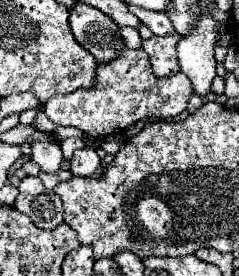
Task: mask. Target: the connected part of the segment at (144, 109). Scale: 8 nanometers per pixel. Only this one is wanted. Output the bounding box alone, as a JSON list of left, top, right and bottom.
[44,49,192,137]

